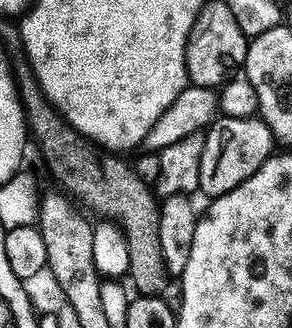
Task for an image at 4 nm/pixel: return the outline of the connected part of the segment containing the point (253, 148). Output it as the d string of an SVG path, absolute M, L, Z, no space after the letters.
M259 116L250 118L217 117L204 134L202 168L198 168L199 193L205 194L205 199L211 200L238 188L238 184L242 184L242 180L254 176L254 172L258 172L258 168L262 168L262 164L272 157L273 153L274 139L263 118Z

